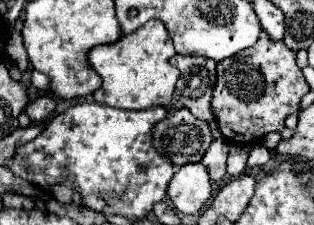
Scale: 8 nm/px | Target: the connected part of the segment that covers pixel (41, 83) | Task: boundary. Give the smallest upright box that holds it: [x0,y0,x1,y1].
[31,70,50,92]

